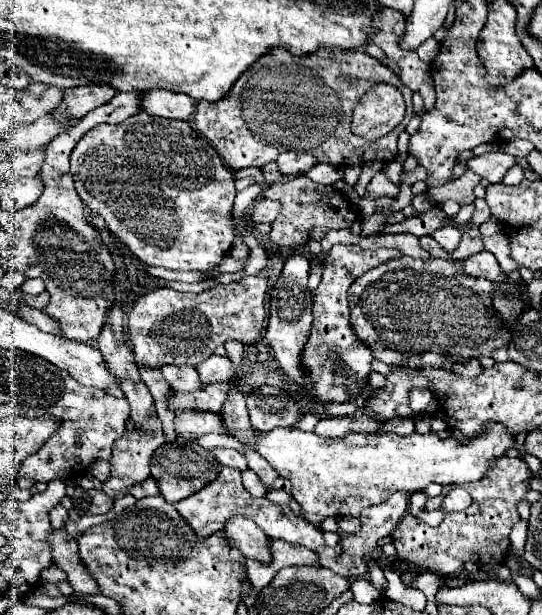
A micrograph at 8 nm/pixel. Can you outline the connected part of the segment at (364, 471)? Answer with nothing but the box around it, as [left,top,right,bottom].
[256,421,516,529]

